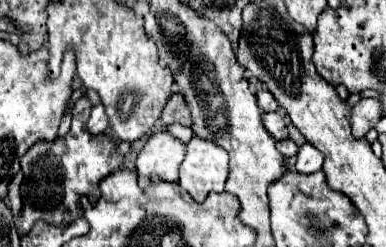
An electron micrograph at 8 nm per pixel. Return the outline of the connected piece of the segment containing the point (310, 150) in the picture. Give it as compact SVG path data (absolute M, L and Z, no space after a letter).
M305 142L305 144L299 148L299 152L297 152L295 170L297 170L297 172L303 172L303 174L311 174L311 172L321 170L321 166L323 166L323 156L321 156L321 152L319 152L315 146L311 146L311 144Z

